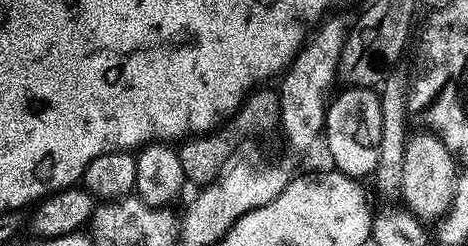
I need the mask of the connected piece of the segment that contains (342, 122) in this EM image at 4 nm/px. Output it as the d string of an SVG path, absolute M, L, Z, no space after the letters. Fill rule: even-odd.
M344 87L339 97L327 105L325 141L327 152L336 169L346 176L356 178L370 177L379 164L381 146L381 102L375 88Z

